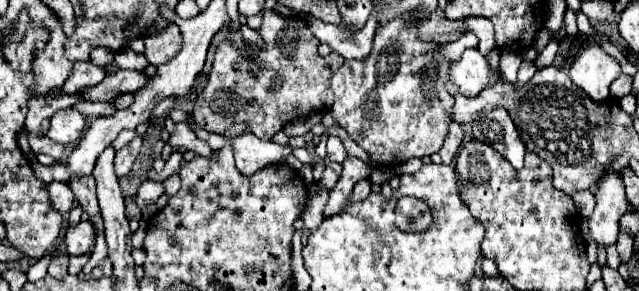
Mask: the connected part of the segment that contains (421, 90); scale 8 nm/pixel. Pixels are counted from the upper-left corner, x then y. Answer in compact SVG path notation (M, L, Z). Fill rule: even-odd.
M397 16L385 24L379 26L379 32L375 34L375 42L373 42L373 50L371 54L365 58L365 60L345 60L345 64L331 76L331 90L335 94L335 102L331 106L333 114L335 114L335 120L339 126L343 126L347 130L347 134L363 148L371 154L371 158L377 162L377 164L383 164L383 166L389 166L389 164L399 164L399 162L405 162L413 156L431 156L435 152L441 150L441 146L445 144L445 136L447 136L447 130L449 130L449 124L451 124L451 108L453 108L453 96L445 90L445 84L449 80L449 68L451 64L459 62L461 60L461 54L467 50L467 48L477 48L477 36L473 32L465 32L461 38L457 38L455 42L447 42L447 44L437 44L437 42L423 42L419 40L417 36L417 30L419 30L419 24L423 22L423 18L419 22L415 20L409 20L409 16Z

